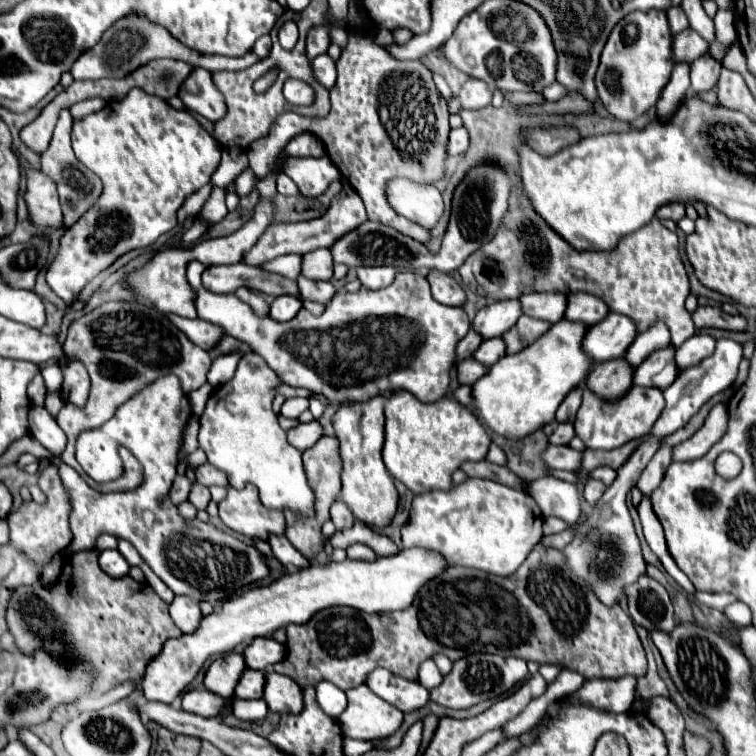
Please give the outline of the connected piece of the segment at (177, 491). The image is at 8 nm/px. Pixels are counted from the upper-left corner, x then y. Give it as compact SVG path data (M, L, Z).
M177 476L175 482L173 482L173 488L171 488L171 494L169 494L171 502L177 506L177 504L181 504L183 500L187 500L191 488L193 488L193 482L191 482L187 476Z

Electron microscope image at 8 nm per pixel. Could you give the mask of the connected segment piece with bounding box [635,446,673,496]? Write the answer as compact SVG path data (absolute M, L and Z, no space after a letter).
M663 446L649 462L649 466L643 470L641 478L637 480L635 488L641 490L643 496L649 496L657 486L659 482L663 480L665 476L665 470L669 468L669 464L673 462L673 446Z

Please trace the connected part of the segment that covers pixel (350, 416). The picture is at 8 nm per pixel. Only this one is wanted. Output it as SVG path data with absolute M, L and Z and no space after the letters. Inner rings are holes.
M371 398L367 402L357 402L351 406L341 406L333 416L333 428L337 432L341 444L341 458L343 458L343 490L341 498L353 516L369 528L381 530L391 524L399 494L391 474L387 472L381 450L383 450L383 398Z

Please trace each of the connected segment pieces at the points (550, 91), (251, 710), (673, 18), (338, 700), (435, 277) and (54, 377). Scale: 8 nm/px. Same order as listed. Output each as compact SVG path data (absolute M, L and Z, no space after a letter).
M553 82L551 86L547 86L547 88L541 90L541 96L543 96L547 102L557 102L561 96L565 96L565 90L561 88L561 84L557 86L557 84Z
M233 698L231 706L233 706L233 714L239 720L255 722L255 720L265 718L265 714L267 714L265 700L239 700L239 698Z
M680 6L668 9L667 18L669 18L669 24L671 24L673 32L681 32L681 30L689 28L689 20L687 20L687 16Z
M319 682L315 686L317 690L317 702L319 706L333 718L339 718L339 714L345 710L347 706L347 696L341 688L333 686L331 682Z
M439 270L429 272L427 276L429 284L431 284L431 292L433 298L445 306L453 306L453 308L463 308L467 302L467 294L465 290L455 282L455 278L451 274L443 274Z
M53 364L53 366L45 366L41 370L43 378L45 378L45 384L47 384L47 390L49 392L55 392L61 388L63 384L63 372L61 372L61 366L59 364Z

